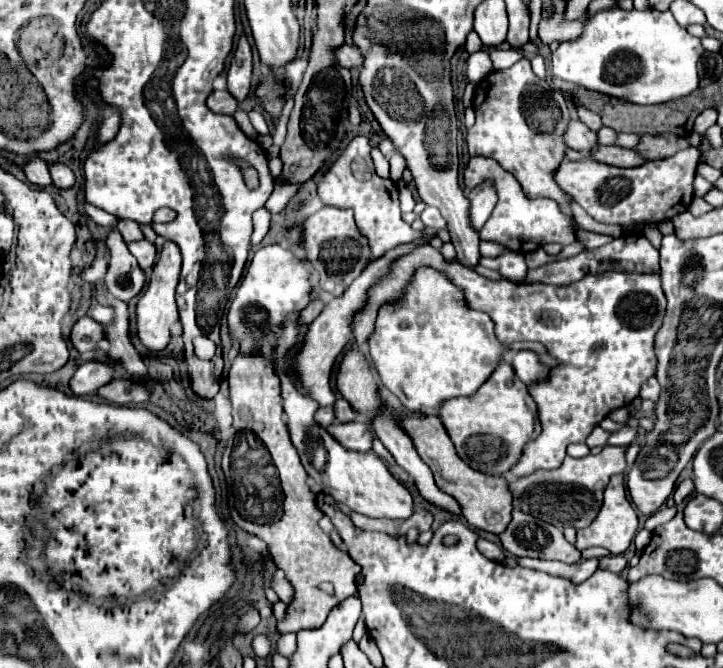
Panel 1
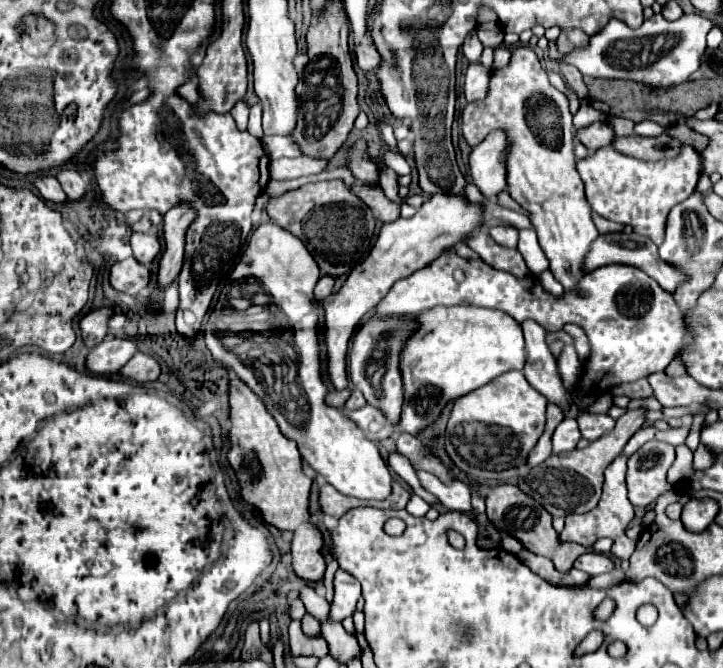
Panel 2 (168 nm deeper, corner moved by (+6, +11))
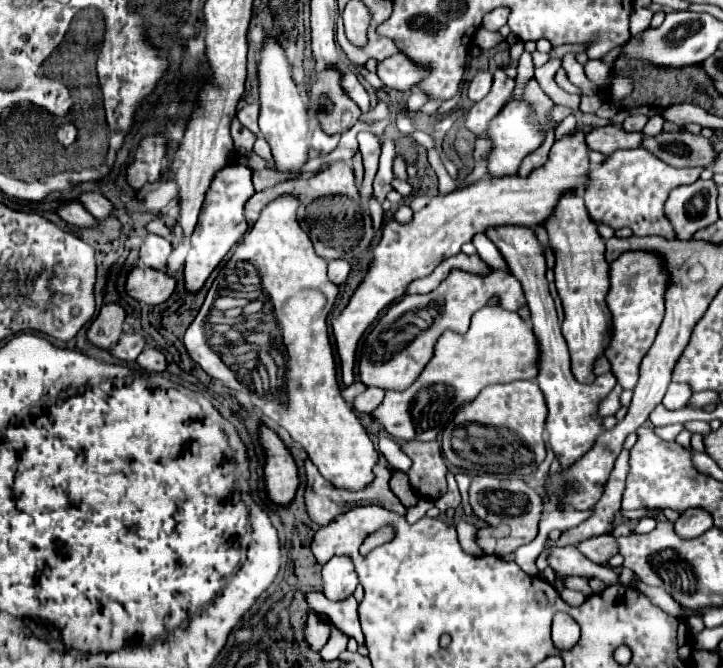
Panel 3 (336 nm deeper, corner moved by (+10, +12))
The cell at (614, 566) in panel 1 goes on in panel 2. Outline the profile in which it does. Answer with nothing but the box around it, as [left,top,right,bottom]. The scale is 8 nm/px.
[573,551,613,575]

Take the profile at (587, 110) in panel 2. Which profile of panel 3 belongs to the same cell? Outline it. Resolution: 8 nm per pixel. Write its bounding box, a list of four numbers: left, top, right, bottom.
[331,130,589,386]

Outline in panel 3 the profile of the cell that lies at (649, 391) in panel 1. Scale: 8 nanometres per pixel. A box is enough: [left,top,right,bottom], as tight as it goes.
[663,382,691,410]

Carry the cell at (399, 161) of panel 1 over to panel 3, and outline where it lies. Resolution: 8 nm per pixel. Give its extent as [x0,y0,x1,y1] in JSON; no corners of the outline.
[405,92,428,111]

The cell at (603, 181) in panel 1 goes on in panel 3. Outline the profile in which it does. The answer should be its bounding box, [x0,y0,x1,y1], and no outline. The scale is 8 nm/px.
[583,148,703,238]

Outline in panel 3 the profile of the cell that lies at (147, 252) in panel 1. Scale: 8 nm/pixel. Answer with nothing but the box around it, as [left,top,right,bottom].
[139,234,171,268]

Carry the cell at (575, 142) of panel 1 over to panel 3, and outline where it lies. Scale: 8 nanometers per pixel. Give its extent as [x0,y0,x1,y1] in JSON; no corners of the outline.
[585,126,645,156]

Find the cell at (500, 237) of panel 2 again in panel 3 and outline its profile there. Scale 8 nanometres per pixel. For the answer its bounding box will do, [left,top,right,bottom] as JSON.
[487,228,615,466]

